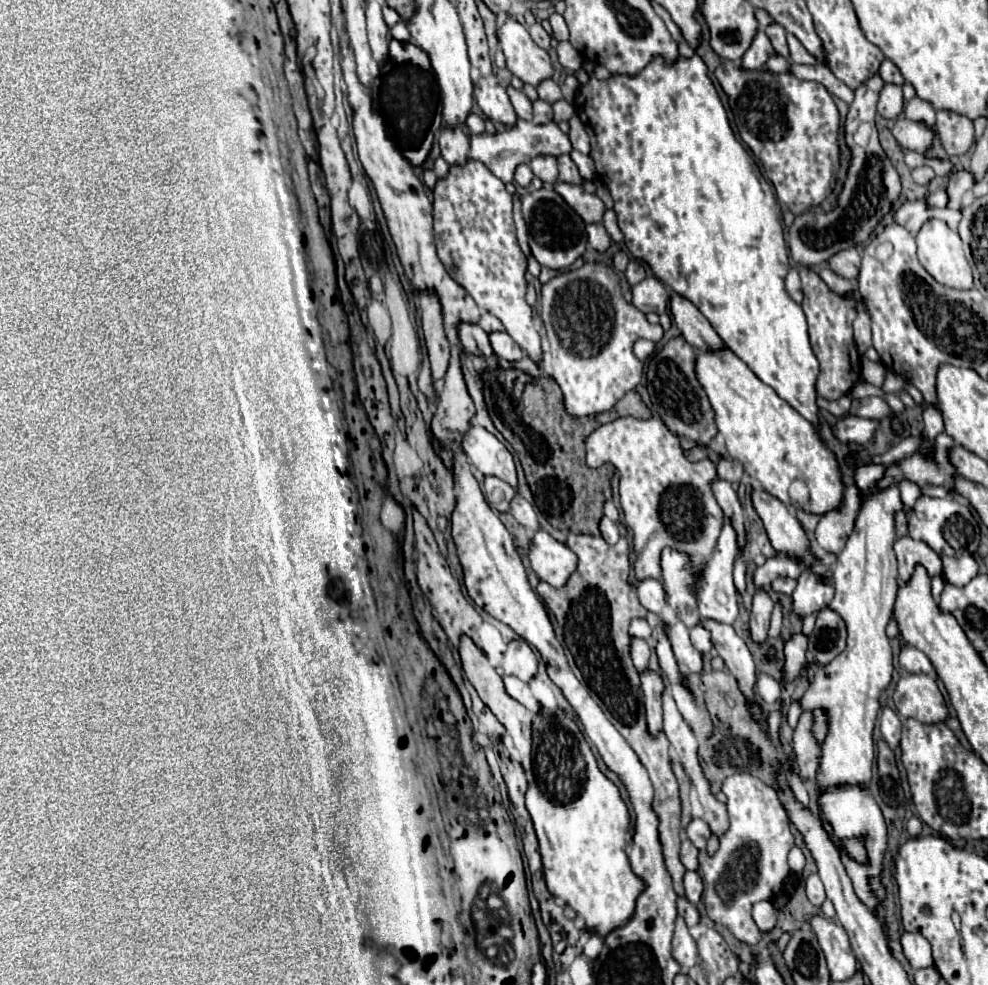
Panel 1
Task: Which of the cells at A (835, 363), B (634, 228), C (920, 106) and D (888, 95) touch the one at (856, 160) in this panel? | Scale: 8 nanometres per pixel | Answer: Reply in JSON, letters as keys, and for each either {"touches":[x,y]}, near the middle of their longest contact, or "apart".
{"A":{"touches":[805,266]},"B":{"touches":[787,246]},"C":"apart","D":{"touches":[878,98]}}

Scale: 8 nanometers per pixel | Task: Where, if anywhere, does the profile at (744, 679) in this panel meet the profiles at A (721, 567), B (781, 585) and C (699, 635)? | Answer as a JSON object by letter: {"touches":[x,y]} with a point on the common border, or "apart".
{"A":{"touches":[717,621]},"B":"apart","C":{"touches":[709,632]}}

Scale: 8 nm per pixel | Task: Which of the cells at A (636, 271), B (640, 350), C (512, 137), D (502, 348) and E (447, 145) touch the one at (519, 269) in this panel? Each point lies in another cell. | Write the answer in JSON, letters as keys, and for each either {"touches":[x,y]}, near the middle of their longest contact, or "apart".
{"A":"apart","B":"apart","C":{"touches":[488,169]},"D":{"touches":[514,341]},"E":{"touches":[459,164]}}

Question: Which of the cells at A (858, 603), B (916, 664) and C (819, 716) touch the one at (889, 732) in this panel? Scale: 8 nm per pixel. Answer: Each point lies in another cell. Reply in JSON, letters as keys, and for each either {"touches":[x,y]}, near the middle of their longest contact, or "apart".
{"A":{"touches":[877,717]},"B":"apart","C":"apart"}

